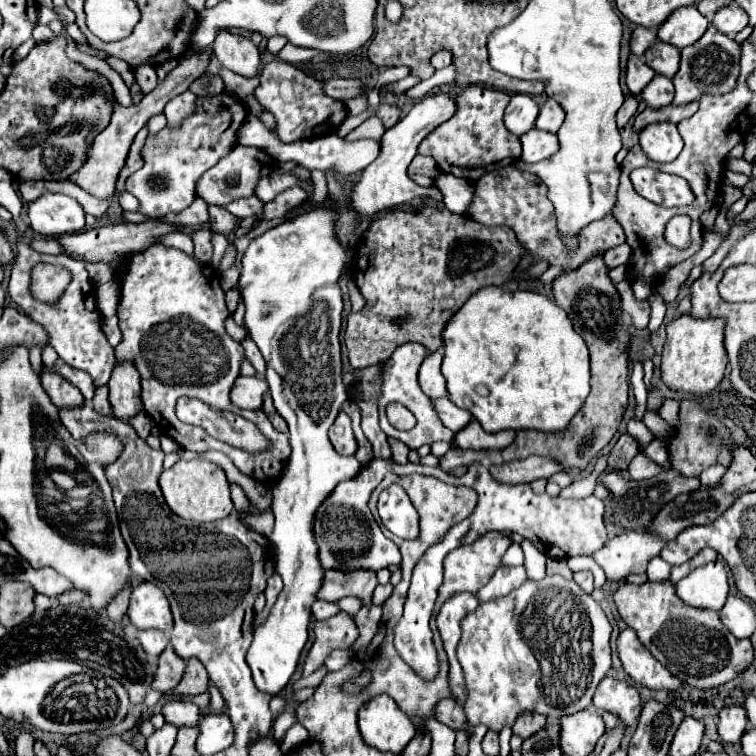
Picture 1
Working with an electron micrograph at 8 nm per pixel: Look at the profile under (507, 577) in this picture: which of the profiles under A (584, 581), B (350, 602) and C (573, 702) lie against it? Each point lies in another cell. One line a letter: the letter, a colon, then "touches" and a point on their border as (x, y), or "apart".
A: apart
B: apart
C: touches (504, 595)

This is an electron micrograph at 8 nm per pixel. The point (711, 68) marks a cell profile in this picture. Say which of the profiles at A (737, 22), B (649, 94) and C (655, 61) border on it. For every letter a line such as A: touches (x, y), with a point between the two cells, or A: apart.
A: touches (721, 32)
B: touches (673, 90)
C: touches (678, 64)

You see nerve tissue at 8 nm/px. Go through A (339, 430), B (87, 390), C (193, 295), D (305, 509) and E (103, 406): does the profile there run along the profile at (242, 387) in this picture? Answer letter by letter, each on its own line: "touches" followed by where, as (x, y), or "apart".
A: apart
B: apart
C: touches (234, 404)
D: touches (266, 382)
E: apart

